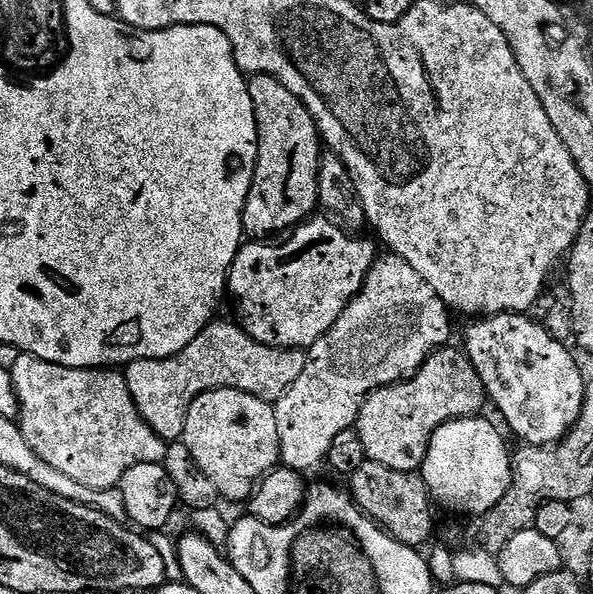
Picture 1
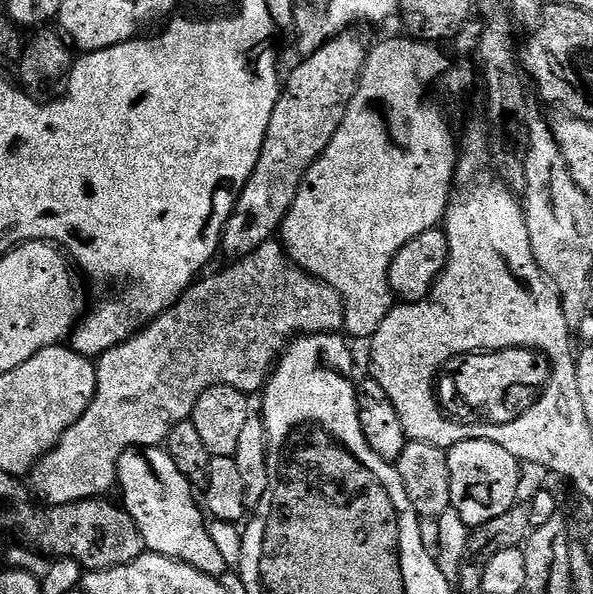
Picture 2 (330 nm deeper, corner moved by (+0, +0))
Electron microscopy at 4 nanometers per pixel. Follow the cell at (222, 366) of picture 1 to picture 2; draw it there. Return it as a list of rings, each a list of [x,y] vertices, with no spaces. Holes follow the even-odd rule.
[[[279,239],[266,241],[258,250],[233,264],[236,265],[225,272],[197,279],[174,307],[144,325],[126,342],[114,346],[114,350],[106,350],[106,354],[98,357],[95,361],[96,397],[82,418],[62,434],[52,451],[47,452],[30,473],[30,488],[37,501],[51,506],[107,497],[107,492],[117,487],[116,471],[122,454],[131,448],[163,445],[170,430],[191,417],[198,398],[202,398],[206,390],[225,384],[245,394],[259,393],[291,341],[301,336],[345,331],[344,300],[338,290],[297,268]]]

